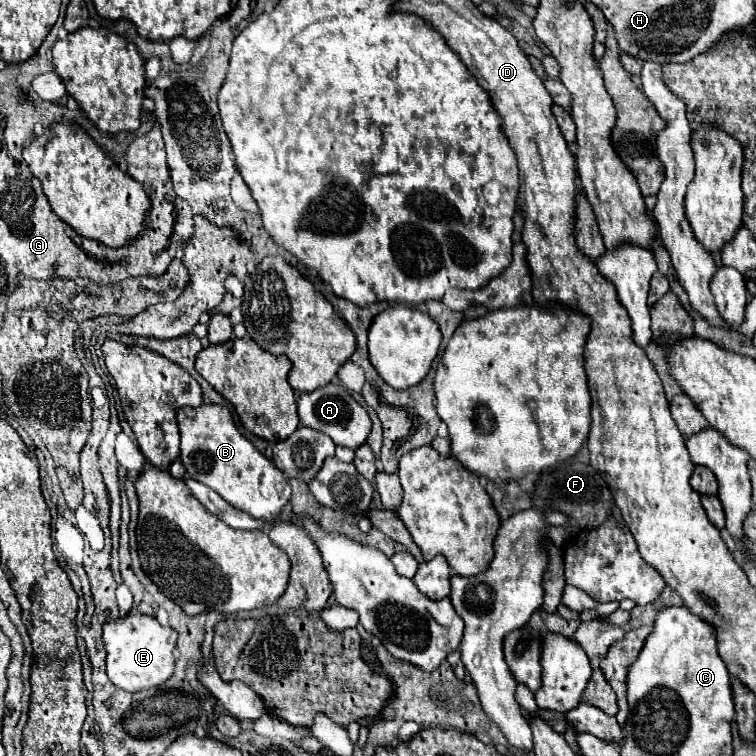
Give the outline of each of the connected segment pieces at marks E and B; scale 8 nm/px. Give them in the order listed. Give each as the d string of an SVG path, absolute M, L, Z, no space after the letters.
M134 613L124 619L112 619L104 625L104 647L108 651L106 673L108 679L130 693L158 687L174 675L174 647L176 631L172 627L162 627L154 617Z
M204 403L198 409L182 407L178 409L178 425L182 435L180 461L192 479L214 489L226 503L256 519L272 521L280 515L292 494L289 482L282 471L236 429L228 407L214 403Z

